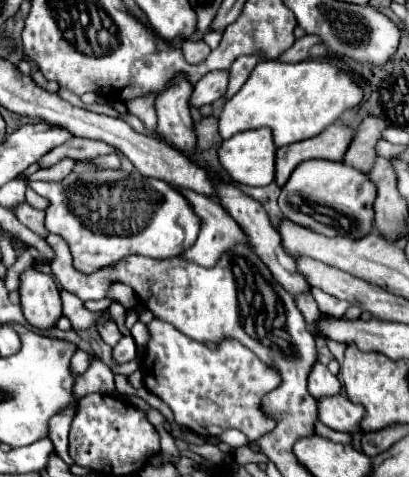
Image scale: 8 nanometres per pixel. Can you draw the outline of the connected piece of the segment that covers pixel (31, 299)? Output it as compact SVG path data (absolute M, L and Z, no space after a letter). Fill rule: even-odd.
M28 267L20 273L20 303L24 317L36 329L50 329L62 315L60 289L52 275Z

